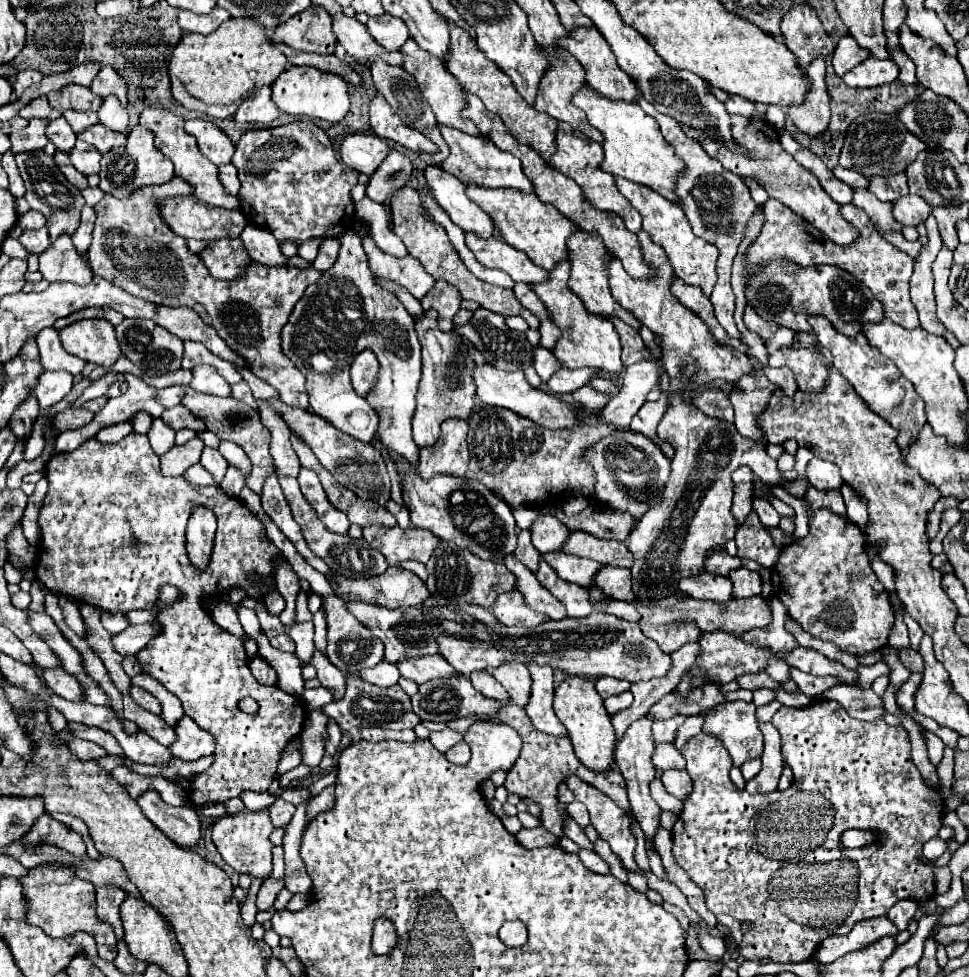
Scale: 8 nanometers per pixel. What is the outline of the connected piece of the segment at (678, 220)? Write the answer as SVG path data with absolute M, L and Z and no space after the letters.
M616 178L618 190L632 202L632 206L642 216L642 230L650 236L650 240L664 248L674 272L678 278L682 278L686 284L694 286L698 284L702 294L710 298L712 286L716 282L716 260L718 260L718 248L704 238L692 234L692 228L686 220L686 214L682 208L674 206L674 202L662 198L660 194L654 194L654 190L648 190L648 186L638 186L634 182L626 182L624 178Z

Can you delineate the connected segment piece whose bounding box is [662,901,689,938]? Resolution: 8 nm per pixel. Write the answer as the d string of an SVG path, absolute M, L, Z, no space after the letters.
M665 901L663 902L662 906L666 911L670 912L672 915L674 915L678 919L682 928L684 928L684 932L685 932L684 937L686 938L688 928L689 928L689 919L687 918L686 914L679 908Z

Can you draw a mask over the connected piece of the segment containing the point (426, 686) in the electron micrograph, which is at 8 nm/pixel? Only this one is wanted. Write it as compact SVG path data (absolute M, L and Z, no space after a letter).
M464 674L448 676L448 678L434 678L418 686L418 692L412 696L412 708L414 714L418 714L420 720L434 720L434 722L450 722L458 716L482 716L482 714L496 714L498 712L498 702L482 696L480 692L474 690L472 682Z

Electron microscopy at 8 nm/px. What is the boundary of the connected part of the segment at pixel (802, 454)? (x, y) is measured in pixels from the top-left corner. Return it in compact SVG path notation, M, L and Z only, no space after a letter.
M806 446L804 448L798 448L798 452L796 452L796 472L800 474L800 478L804 478L804 474L806 474L806 462L812 458L814 454L812 454L812 450L808 450Z

